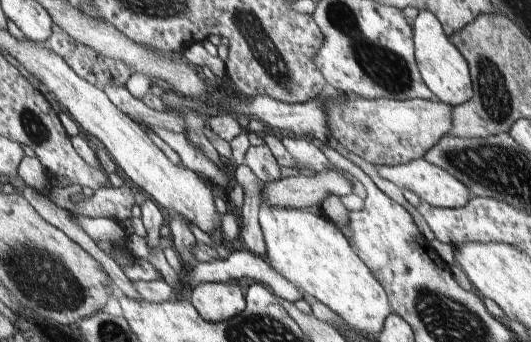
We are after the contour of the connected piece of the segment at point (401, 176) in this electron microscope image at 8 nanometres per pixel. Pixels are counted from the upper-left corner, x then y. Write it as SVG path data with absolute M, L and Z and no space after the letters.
M417 158L407 164L398 166L377 166L378 174L383 179L388 179L395 183L399 189L409 189L413 191L421 201L432 205L434 208L460 208L471 199L468 186L459 181L447 170L441 169L425 158Z

